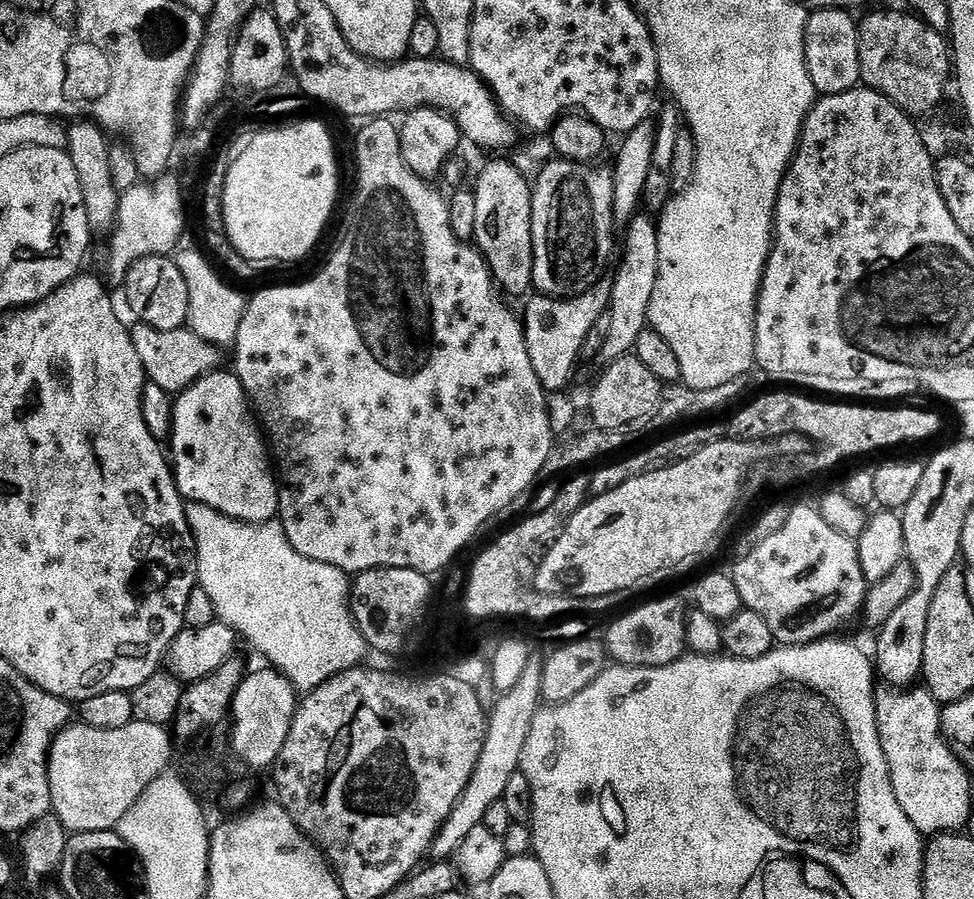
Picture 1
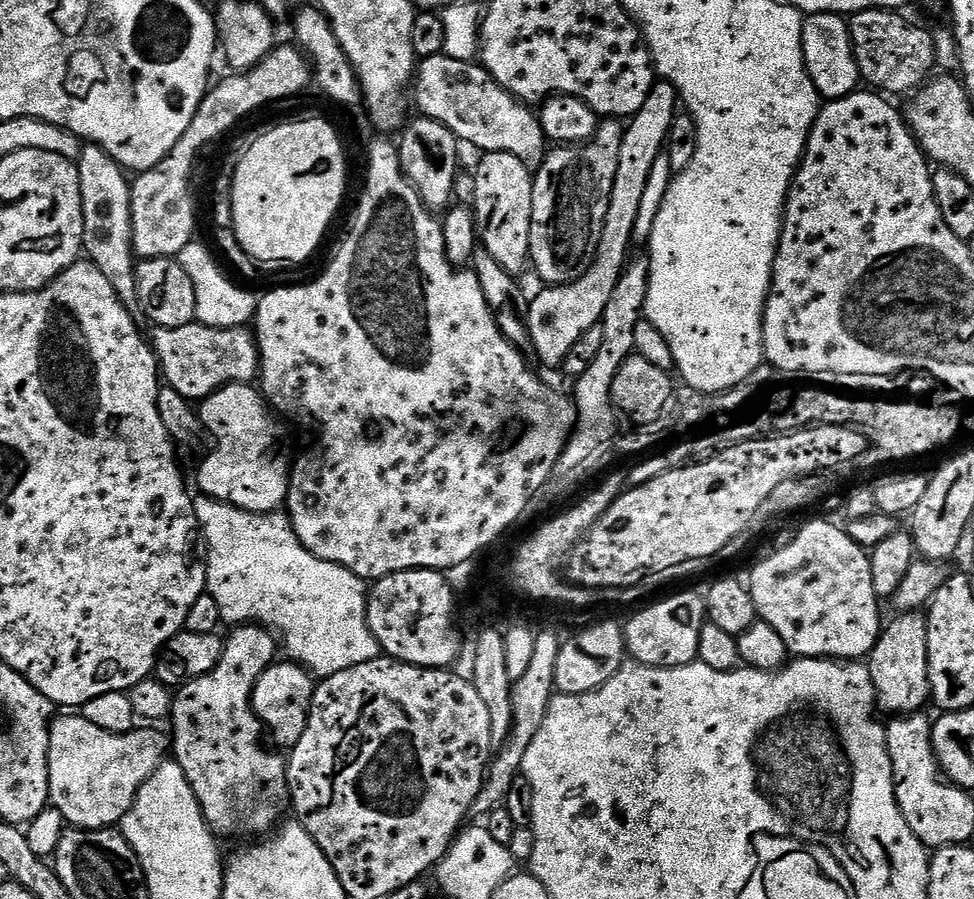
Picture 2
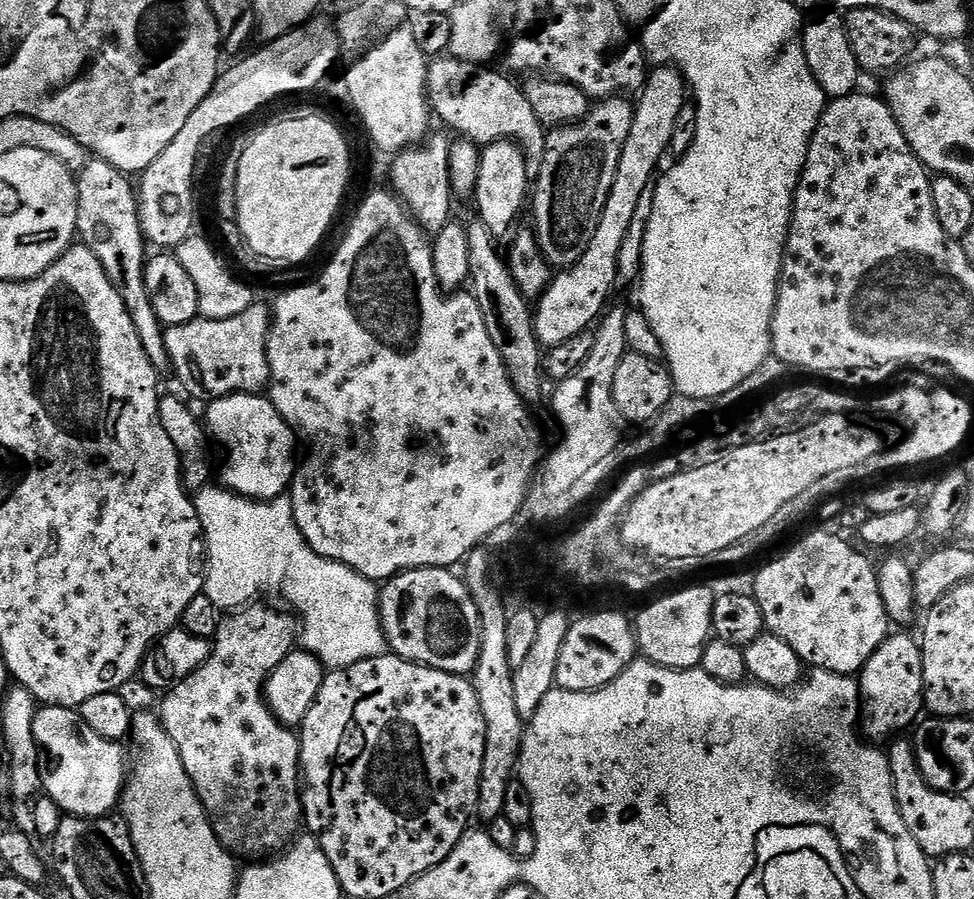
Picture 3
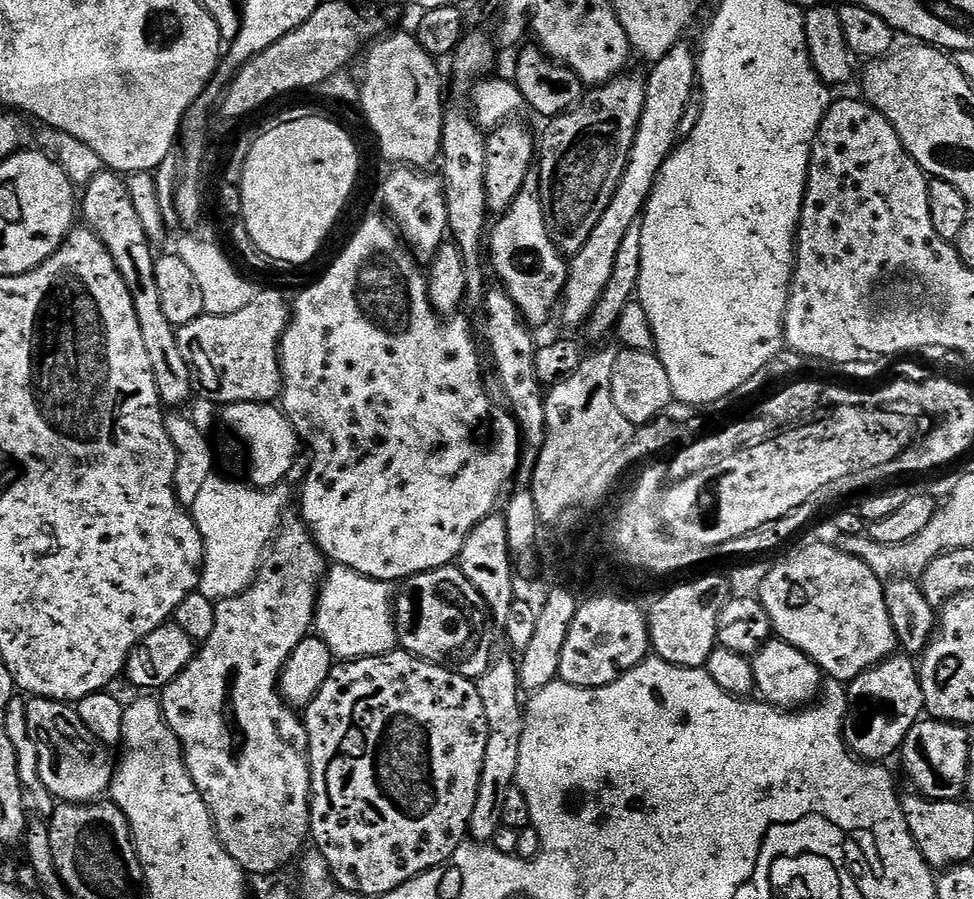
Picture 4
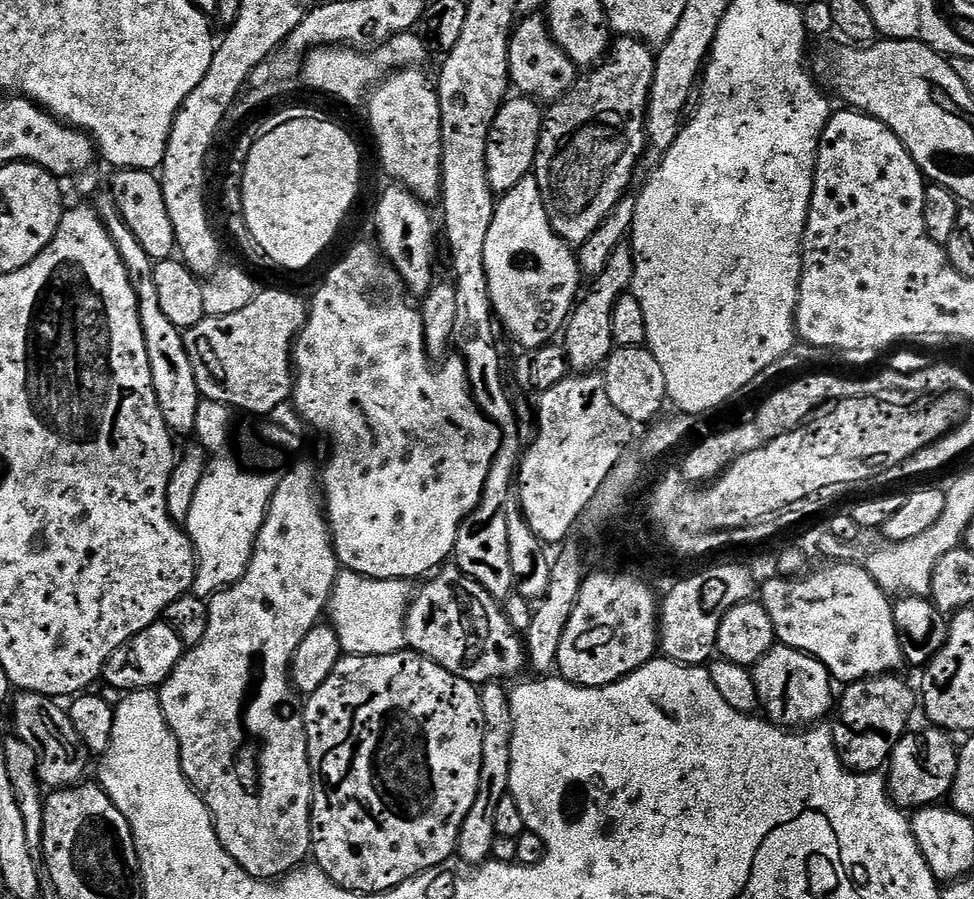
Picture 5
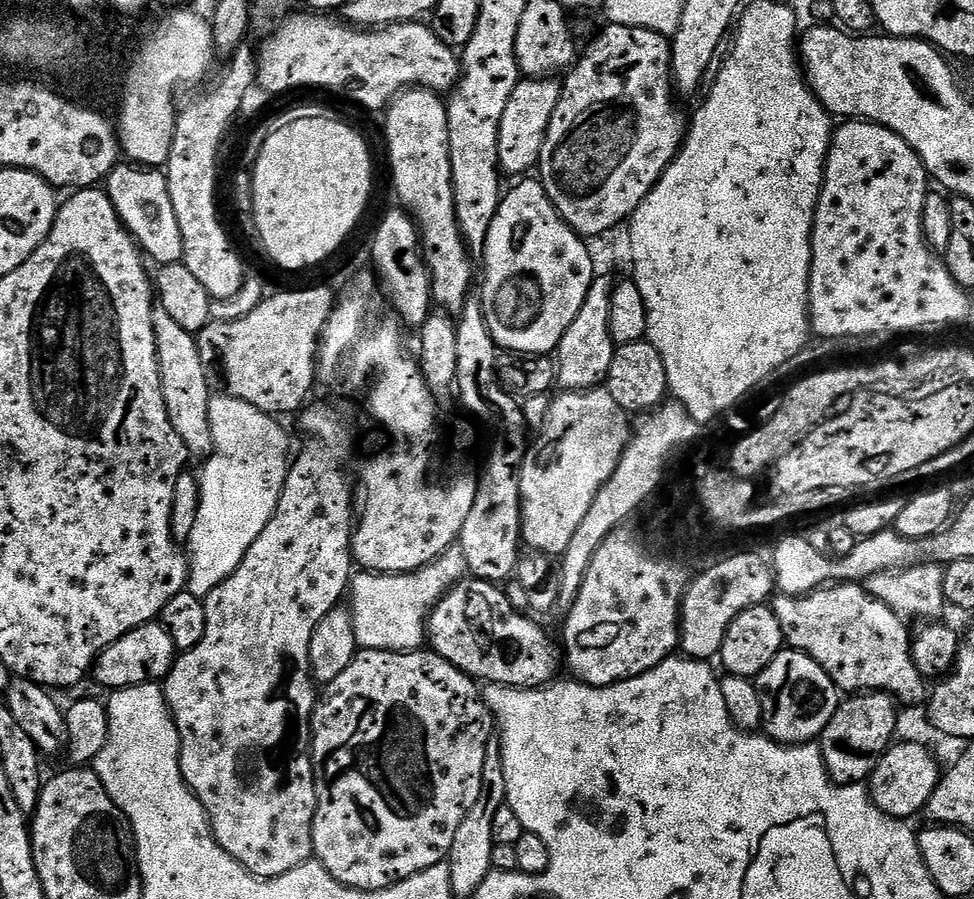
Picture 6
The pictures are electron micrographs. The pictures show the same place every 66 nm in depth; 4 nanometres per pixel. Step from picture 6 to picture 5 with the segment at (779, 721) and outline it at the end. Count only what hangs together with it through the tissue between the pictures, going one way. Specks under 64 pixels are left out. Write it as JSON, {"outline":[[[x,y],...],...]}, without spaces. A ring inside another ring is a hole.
{"outline":[[[772,647],[751,669],[758,690],[759,707],[771,723],[789,730],[807,730],[819,725],[824,715],[834,708],[834,681],[822,662],[796,648]]]}

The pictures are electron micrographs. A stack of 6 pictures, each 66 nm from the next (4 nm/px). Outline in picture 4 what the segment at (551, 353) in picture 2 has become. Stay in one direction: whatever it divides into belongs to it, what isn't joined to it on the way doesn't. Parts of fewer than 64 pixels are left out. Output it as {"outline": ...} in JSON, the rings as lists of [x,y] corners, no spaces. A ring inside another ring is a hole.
{"outline":[[[681,42],[675,44],[660,60],[655,61],[651,65],[652,73],[647,73],[646,102],[642,106],[638,134],[634,138],[626,170],[618,182],[618,190],[614,190],[614,198],[610,198],[606,214],[598,218],[598,226],[590,230],[586,246],[582,246],[582,250],[578,250],[568,264],[568,281],[558,305],[558,316],[568,324],[580,326],[587,321],[594,306],[598,304],[598,298],[602,296],[602,290],[606,290],[606,282],[610,282],[622,237],[630,231],[630,226],[638,223],[648,205],[654,182],[666,158],[678,143],[679,123],[690,99],[690,92],[698,86],[697,59],[693,45],[691,48],[688,42]]]}

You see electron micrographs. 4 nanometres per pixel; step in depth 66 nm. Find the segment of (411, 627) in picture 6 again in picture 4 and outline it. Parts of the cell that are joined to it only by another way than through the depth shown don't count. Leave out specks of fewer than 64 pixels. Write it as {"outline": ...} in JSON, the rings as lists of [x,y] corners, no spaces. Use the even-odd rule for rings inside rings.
{"outline":[[[332,566],[323,577],[316,598],[315,635],[328,643],[337,661],[360,660],[363,656],[385,656],[397,647],[394,623],[394,592],[385,581]]]}

